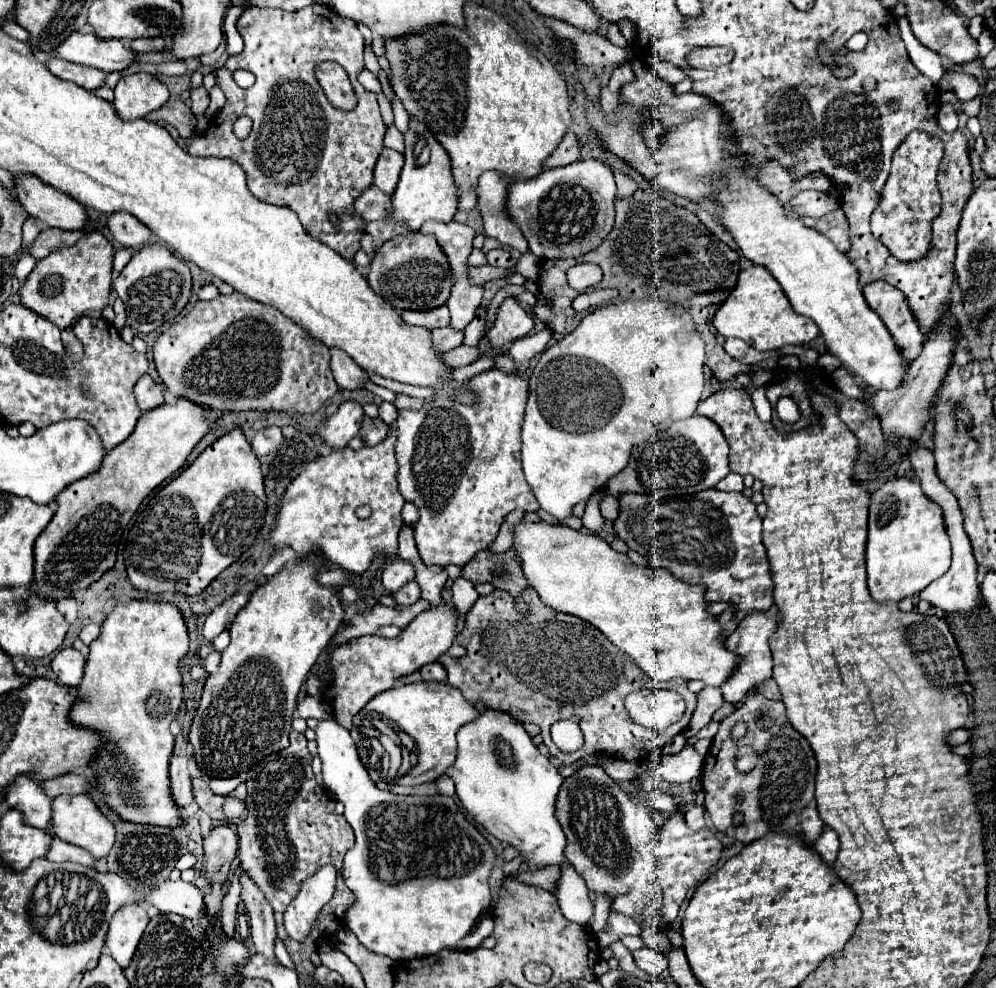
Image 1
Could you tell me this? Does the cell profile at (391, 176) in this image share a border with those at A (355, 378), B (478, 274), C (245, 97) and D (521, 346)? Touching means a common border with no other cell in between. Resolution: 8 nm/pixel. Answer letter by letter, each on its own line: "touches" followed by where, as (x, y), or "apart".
A: apart
B: apart
C: touches (375, 165)
D: apart

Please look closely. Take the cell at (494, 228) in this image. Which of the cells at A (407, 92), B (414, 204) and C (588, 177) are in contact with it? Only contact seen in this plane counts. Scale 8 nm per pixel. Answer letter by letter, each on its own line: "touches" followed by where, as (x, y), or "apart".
A: touches (478, 182)
B: apart
C: touches (513, 220)

